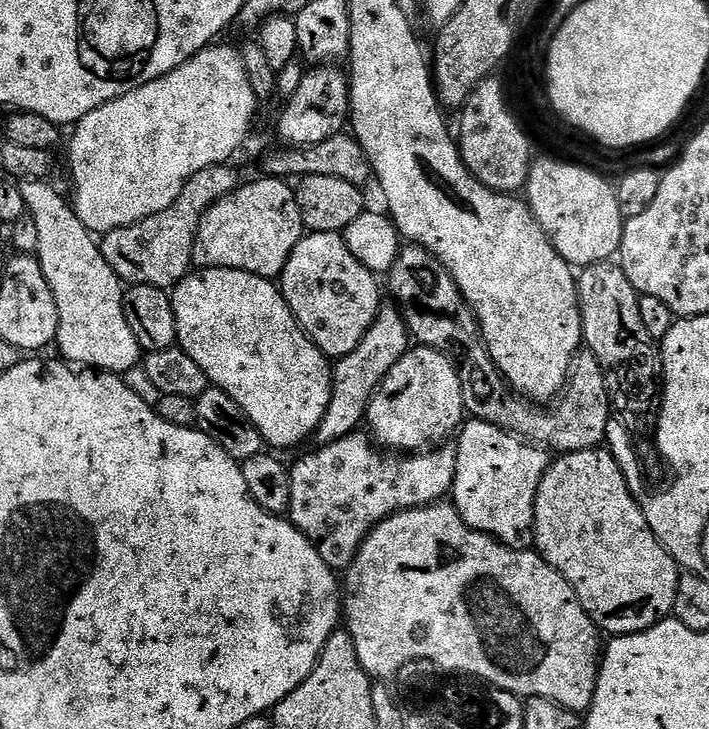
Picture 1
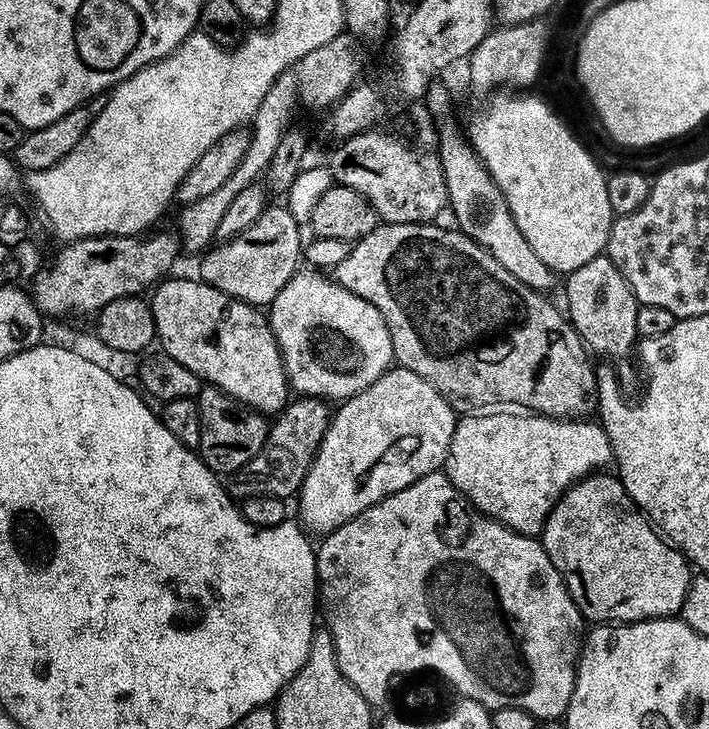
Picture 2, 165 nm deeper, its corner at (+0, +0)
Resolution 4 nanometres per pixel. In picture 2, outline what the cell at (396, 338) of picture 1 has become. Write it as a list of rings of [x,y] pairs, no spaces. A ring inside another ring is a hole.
[[[296,398],[275,417],[262,454],[235,473],[237,497],[274,496],[288,502],[299,493],[332,425],[333,409],[324,404],[320,398]]]

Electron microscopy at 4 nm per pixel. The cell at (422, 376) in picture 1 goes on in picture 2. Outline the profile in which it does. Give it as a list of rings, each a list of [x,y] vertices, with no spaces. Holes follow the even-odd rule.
[[[399,366],[378,378],[378,382],[374,382],[374,386],[370,386],[362,394],[343,401],[339,405],[340,412],[338,408],[332,417],[330,430],[298,493],[299,519],[303,527],[313,537],[317,536],[316,538],[334,534],[386,498],[414,486],[430,474],[441,471],[447,465],[458,423],[458,415],[456,416],[452,407],[453,401],[441,389],[435,388],[425,376],[419,376],[408,368]]]

